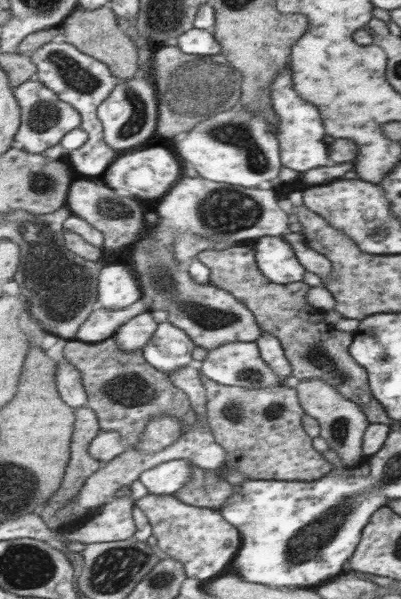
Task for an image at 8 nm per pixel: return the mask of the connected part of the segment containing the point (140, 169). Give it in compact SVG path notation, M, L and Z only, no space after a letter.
M149 147L149 149L141 149L137 153L125 155L121 157L105 175L105 181L109 183L109 187L113 189L125 189L125 193L143 197L143 199L157 199L167 195L167 191L177 183L181 175L181 167L179 161L175 159L175 155L165 149L165 147Z

